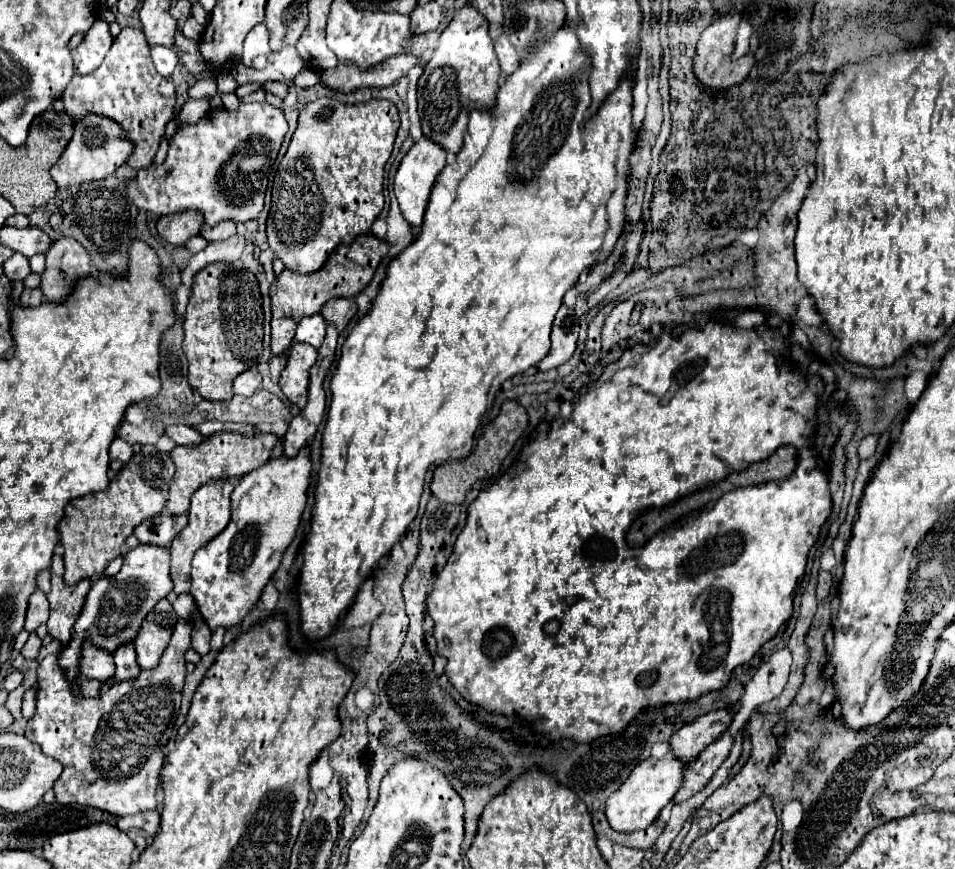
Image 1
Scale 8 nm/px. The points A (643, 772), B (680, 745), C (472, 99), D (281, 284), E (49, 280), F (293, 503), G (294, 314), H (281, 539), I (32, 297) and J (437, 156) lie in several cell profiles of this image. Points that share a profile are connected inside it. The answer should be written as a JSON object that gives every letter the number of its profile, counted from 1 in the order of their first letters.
{"A":1,"B":2,"C":3,"D":4,"E":5,"F":6,"G":4,"H":6,"I":7,"J":8}

